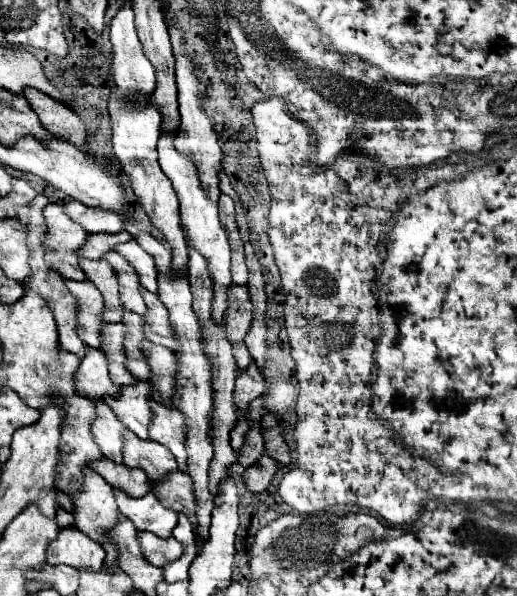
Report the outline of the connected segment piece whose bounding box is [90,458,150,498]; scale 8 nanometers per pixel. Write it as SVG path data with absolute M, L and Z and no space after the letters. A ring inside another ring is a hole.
M108 458L90 462L90 468L96 470L110 486L126 490L132 498L142 498L144 494L150 492L148 484L146 484L146 474L142 474L142 470L134 470L124 464L110 462Z

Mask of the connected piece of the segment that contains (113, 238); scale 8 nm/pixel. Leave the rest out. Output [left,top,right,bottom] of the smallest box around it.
[82,230,132,260]

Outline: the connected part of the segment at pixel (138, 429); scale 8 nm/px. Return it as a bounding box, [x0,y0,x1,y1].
[106,380,152,440]

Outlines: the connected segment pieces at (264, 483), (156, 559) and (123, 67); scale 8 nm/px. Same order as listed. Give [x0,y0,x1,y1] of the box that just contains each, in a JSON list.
[[242,456,276,492],[138,532,184,568],[110,4,154,98]]

